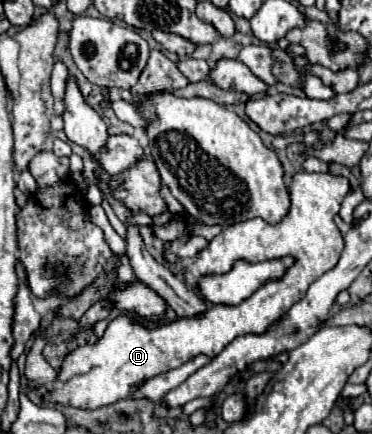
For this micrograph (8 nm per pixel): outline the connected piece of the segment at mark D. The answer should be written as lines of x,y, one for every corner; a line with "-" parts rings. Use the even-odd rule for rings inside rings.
298,172
292,176
290,198
292,206
280,224
266,224
262,218
246,220
242,224
228,226
222,234
210,240
208,248
202,250
192,266
184,270
184,280
188,286
198,284
198,276
228,272
234,260
262,262
282,256
294,256
296,264
286,270
284,278
266,282
250,298
238,306
210,306
206,316
180,318
170,324
146,326
134,322
130,316
122,314
112,320
104,336
96,344
86,344
64,358
62,372
54,382
54,390
44,396
44,400
58,402
74,408
100,408
114,404
134,392
136,384
162,374
174,366
182,366
198,354
218,356
234,338
244,334
262,334
266,328
280,320
292,304
302,300
308,286
320,278
324,272
334,268
338,256
344,248
344,238
334,224
334,216
340,212
340,204
348,192
348,180
332,174
308,174

